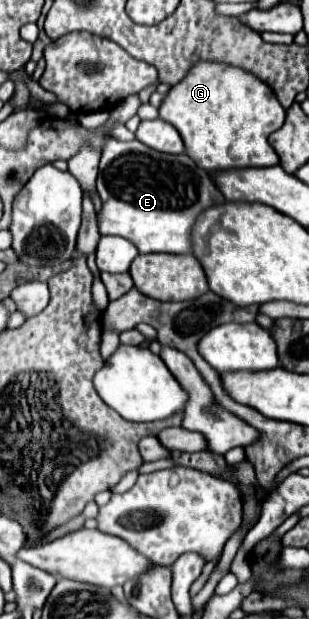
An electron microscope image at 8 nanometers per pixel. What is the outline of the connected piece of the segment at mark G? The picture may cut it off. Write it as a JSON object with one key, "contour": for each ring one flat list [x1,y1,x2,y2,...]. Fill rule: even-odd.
{"contour":[[202,60,170,88,158,110,160,118,174,124,182,140,186,140,186,154,196,166,202,166,202,170,216,172,278,164,278,154,268,144,268,134,282,128,286,110,268,84,252,72,224,62]]}

